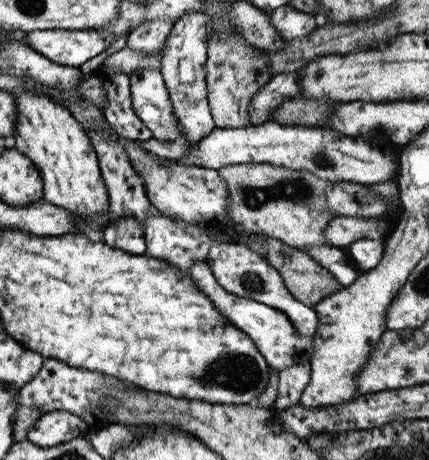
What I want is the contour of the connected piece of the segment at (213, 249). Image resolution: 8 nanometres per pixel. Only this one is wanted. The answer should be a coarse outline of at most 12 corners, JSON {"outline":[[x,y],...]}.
{"outline":[[216,241],[207,260],[226,292],[283,312],[300,337],[318,332],[314,308],[242,243]]}

